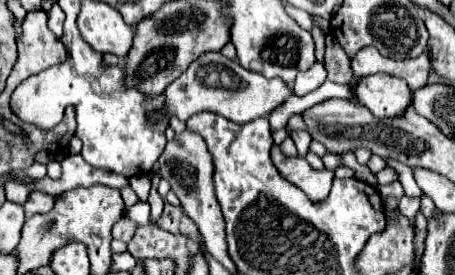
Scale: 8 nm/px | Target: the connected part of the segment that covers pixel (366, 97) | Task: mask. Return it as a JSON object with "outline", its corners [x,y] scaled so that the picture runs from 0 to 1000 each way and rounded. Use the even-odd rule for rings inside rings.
{"outline":[[[842,269],[802,276],[771,313],[771,335],[780,335],[780,364],[811,393],[829,429],[881,422],[908,364],[908,342],[886,291]]]}

